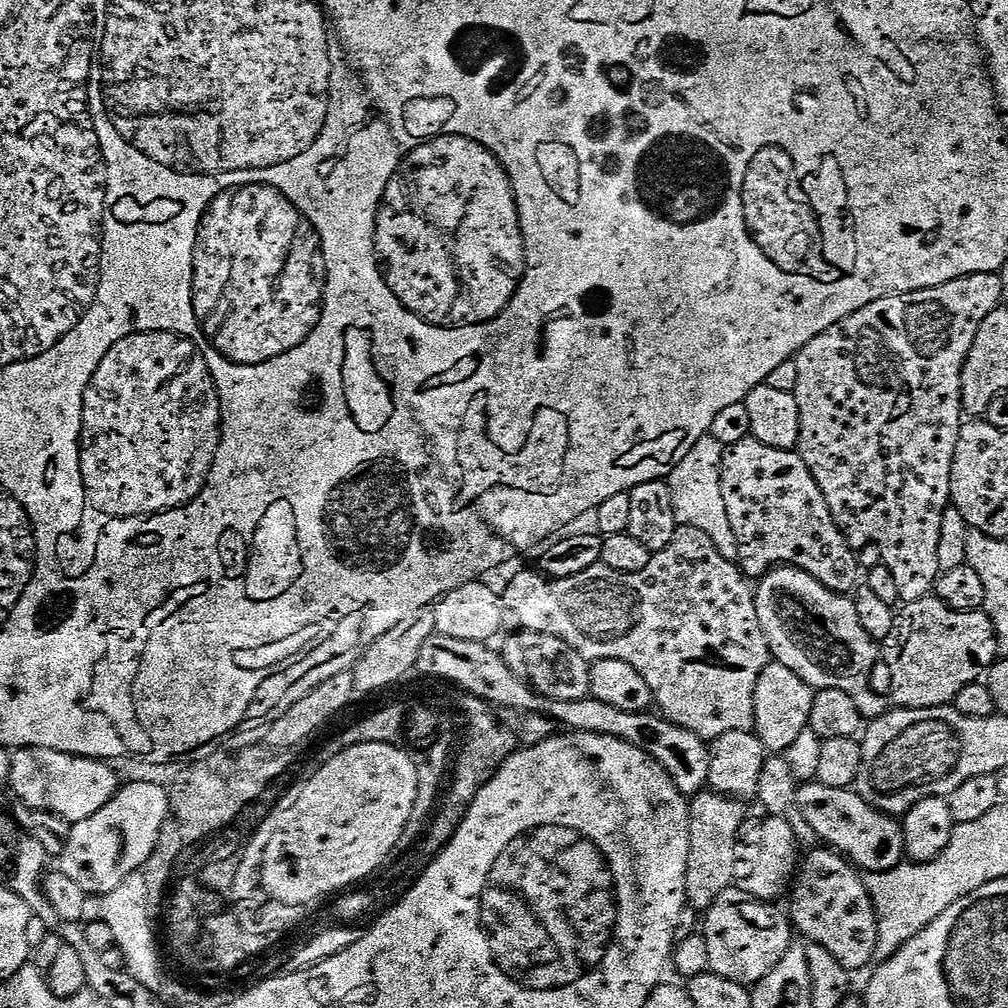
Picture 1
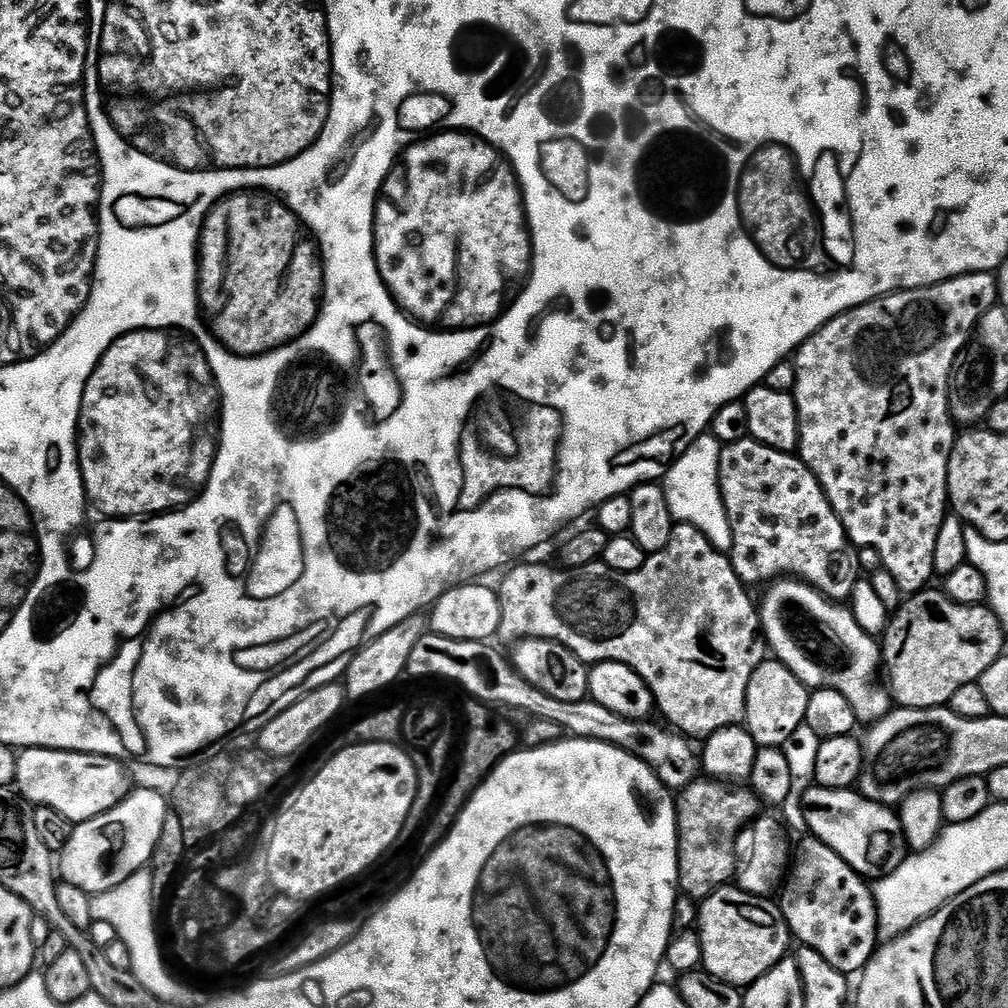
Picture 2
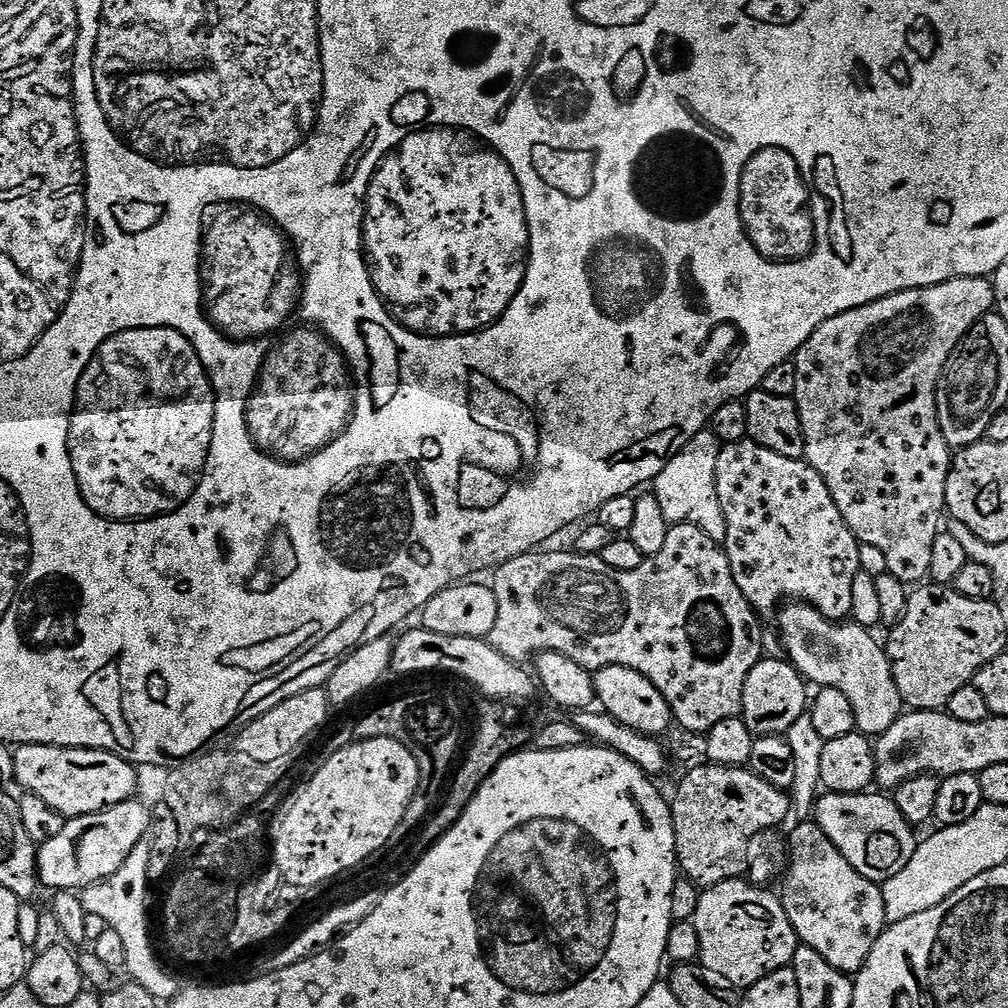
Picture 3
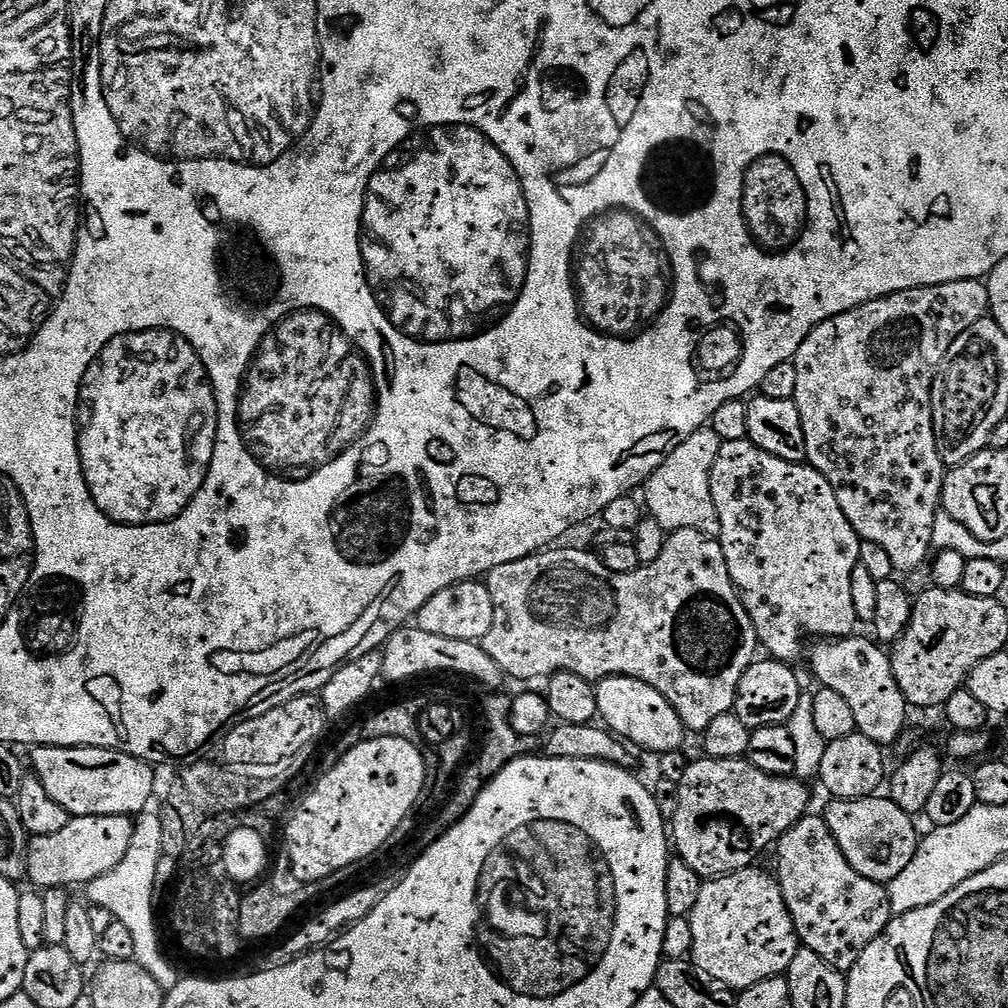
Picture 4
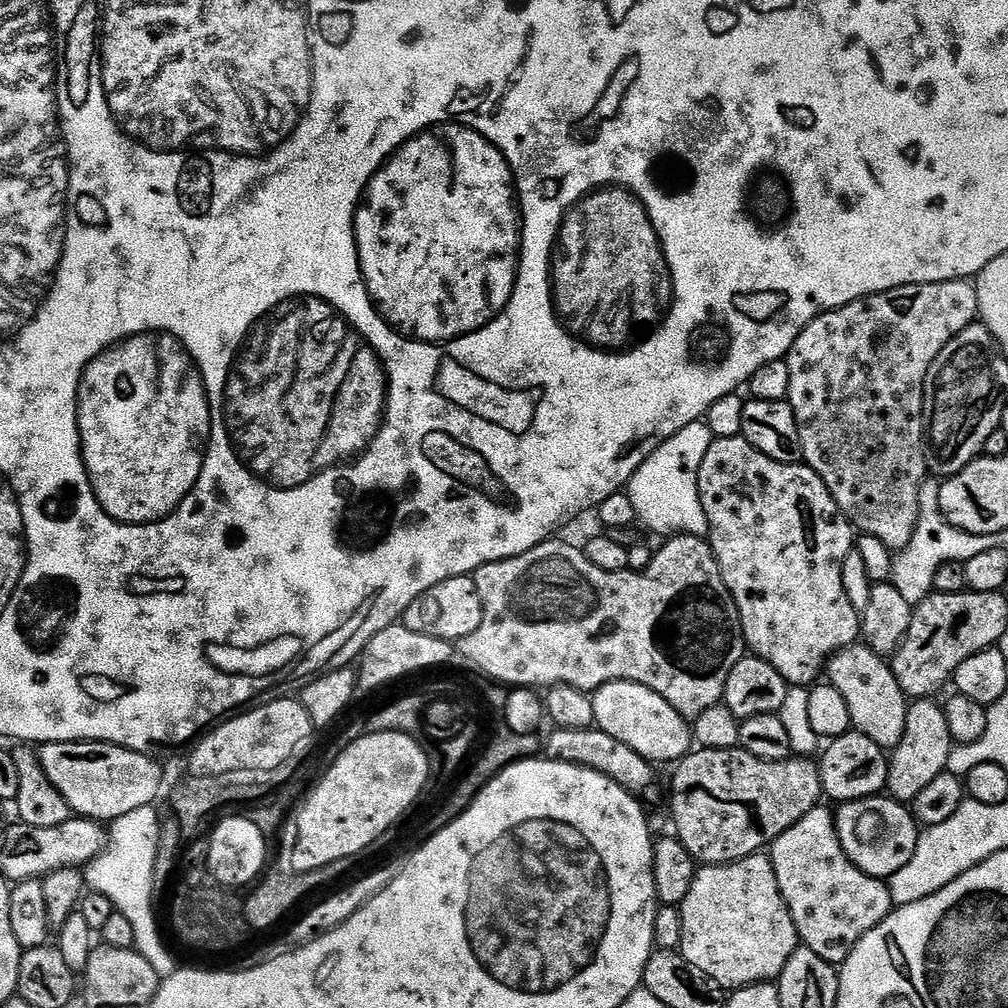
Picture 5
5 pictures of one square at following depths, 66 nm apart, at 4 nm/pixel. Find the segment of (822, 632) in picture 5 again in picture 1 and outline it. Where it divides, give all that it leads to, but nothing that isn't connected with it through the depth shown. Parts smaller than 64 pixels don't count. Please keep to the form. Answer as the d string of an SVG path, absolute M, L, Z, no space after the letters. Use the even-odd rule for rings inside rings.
M751 438L729 444L722 454L720 485L722 502L726 502L726 518L730 518L736 539L736 560L745 577L761 578L777 566L788 565L801 568L832 592L848 594L857 587L857 553L830 514L826 498L799 451L778 450Z

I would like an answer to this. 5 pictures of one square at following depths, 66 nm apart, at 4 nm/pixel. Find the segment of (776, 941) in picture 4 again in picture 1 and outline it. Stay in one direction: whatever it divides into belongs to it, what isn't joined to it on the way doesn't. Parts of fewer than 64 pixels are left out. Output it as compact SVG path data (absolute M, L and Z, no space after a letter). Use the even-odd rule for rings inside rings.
M736 886L728 888L708 907L702 916L702 935L704 937L707 967L716 976L745 986L759 984L793 947L793 929L783 915L775 912L771 903L756 900Z

